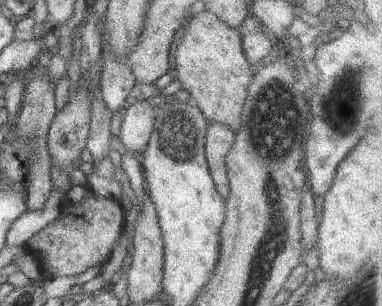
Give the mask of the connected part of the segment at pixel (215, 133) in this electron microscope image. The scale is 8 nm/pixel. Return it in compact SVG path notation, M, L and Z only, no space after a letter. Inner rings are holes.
M217 123L207 126L205 158L216 191L223 200L228 199L230 195L224 156L230 152L232 146L234 146L234 134L230 128Z

